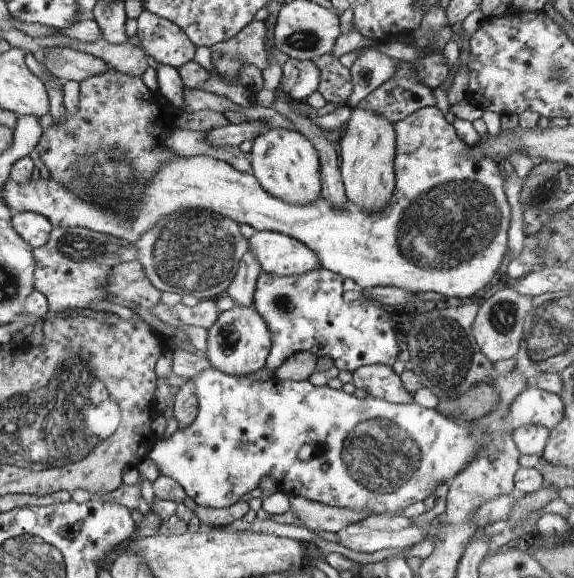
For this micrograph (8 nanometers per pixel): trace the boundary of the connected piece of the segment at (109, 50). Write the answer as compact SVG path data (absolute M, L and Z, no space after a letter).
M58 35L42 39L42 47L49 49L60 45L92 54L103 59L110 68L129 76L142 76L152 61L147 53L140 47L133 45L129 40L124 43L113 44L104 39L94 43L82 43L78 40L60 38Z

